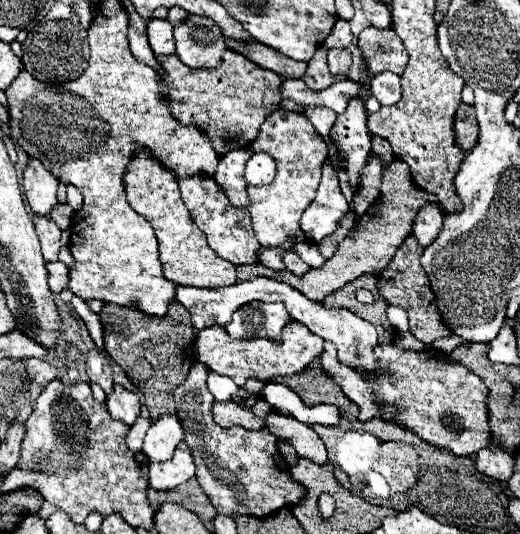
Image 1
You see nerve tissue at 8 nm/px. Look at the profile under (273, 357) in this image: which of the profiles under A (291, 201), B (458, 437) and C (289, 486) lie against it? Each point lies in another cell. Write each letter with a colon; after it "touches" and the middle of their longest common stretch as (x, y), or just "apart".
A: apart
B: touches (322, 350)
C: touches (204, 364)

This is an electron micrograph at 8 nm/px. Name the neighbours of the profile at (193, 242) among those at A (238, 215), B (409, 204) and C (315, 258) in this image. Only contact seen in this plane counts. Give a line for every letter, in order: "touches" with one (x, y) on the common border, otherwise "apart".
A: touches (200, 228)
B: touches (237, 273)
C: apart

